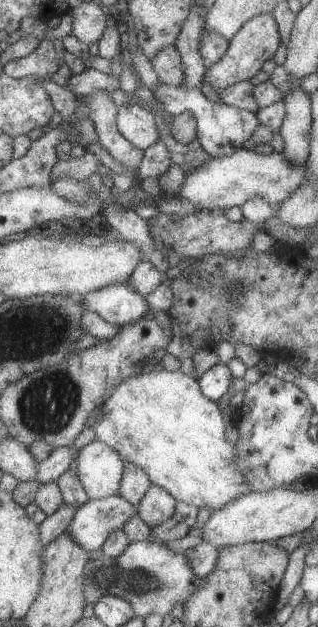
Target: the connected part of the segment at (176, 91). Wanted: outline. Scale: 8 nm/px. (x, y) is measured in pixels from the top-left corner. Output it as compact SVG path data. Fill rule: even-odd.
M157 85L150 90L157 102L160 102L163 110L172 116L179 115L181 112L189 111L196 121L196 141L207 156L210 157L227 157L233 151L238 151L244 147L251 133L255 131L255 127L259 124L255 113L251 111L224 105L223 103L209 101L205 99L195 87Z

